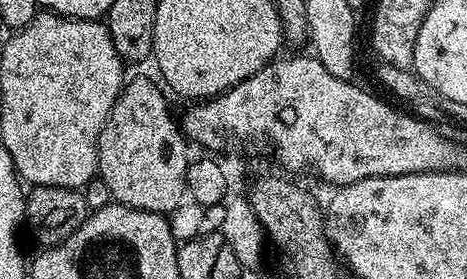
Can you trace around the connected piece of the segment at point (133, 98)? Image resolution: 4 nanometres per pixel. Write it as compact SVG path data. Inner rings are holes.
M136 78L127 83L124 89L120 91L118 100L114 104L114 108L110 112L110 116L106 120L106 124L102 128L100 133L100 168L98 171L99 181L104 181L104 186L113 194L115 201L121 206L133 206L136 210L149 210L155 214L167 215L168 210L172 210L176 206L176 194L183 195L185 193L186 187L184 184L184 173L188 170L188 164L190 161L190 153L188 154L189 143L186 141L179 125L177 119L174 117L172 119L172 110L168 107L168 102L164 99L165 91L161 89L159 85L155 86L148 78Z

